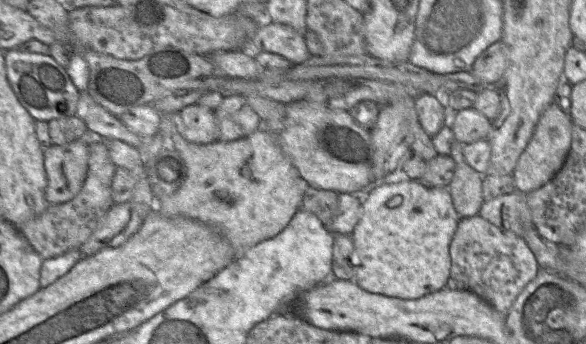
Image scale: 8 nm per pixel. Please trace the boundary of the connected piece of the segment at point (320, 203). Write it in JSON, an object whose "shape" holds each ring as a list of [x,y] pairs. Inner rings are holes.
{"shape":[[[308,185],[302,201],[302,209],[314,214],[327,230],[338,210],[339,193]]]}

